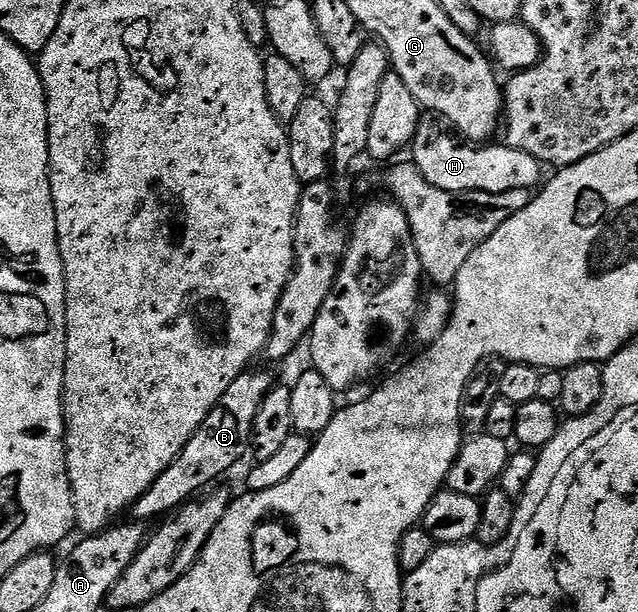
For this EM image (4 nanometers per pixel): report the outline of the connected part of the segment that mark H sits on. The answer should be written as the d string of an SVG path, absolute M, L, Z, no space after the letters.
M425 111L411 144L411 152L413 151L411 161L435 186L451 193L463 193L464 191L507 193L511 189L537 189L542 186L543 165L535 157L531 157L531 153L523 153L523 149L515 149L508 145L489 146L493 145L478 145L466 139L451 121L447 121L447 117L436 115L433 111Z

